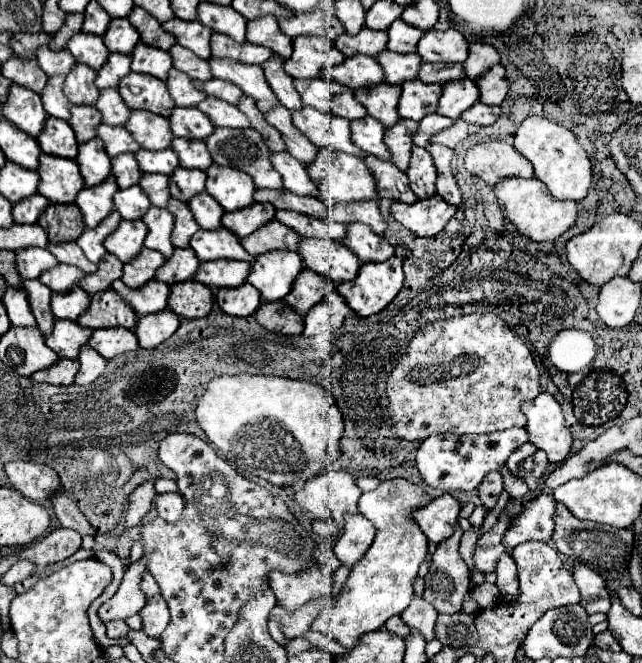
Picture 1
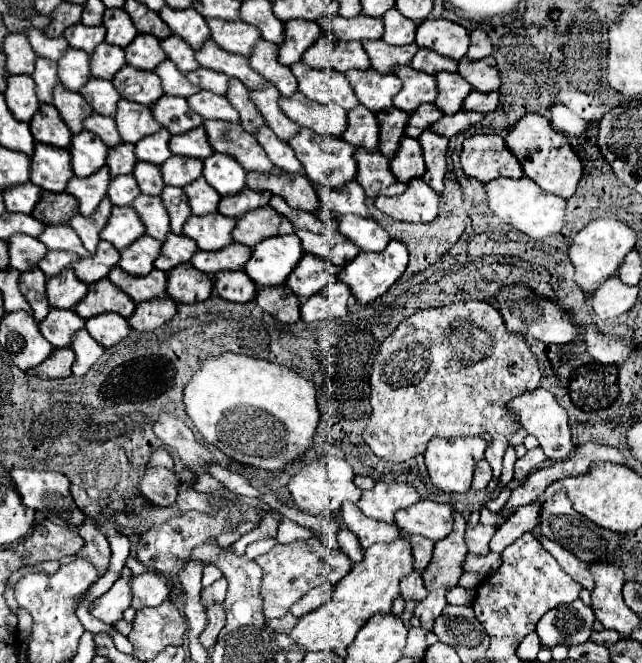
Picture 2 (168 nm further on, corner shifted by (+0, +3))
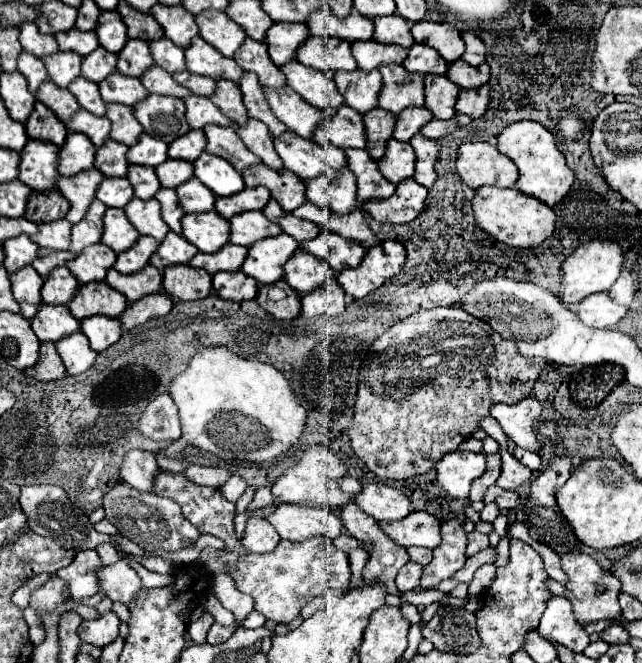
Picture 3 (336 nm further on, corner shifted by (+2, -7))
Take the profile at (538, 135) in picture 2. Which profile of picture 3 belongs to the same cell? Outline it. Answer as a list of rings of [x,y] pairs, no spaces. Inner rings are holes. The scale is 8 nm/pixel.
[[[520,120],[502,130],[496,144],[498,152],[508,156],[518,166],[516,188],[528,196],[536,196],[548,206],[556,206],[570,190],[574,182],[574,172],[566,166],[562,152],[556,148],[554,136],[534,120]]]

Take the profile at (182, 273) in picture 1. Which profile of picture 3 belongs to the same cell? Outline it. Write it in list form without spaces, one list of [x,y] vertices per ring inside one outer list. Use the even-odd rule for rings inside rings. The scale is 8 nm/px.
[[[168,232],[166,238],[162,240],[162,244],[158,246],[156,254],[152,254],[150,264],[156,266],[158,270],[164,270],[166,266],[172,266],[172,264],[186,264],[186,262],[190,262],[190,258],[196,252],[198,252],[196,246],[192,246],[182,234]]]

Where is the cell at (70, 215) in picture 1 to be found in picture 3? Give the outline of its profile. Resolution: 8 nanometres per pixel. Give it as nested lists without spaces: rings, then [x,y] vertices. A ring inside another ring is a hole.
[[[52,188],[48,192],[30,194],[24,218],[28,218],[30,222],[36,222],[36,224],[52,222],[52,220],[62,220],[68,210],[70,210],[68,200],[60,194],[58,188]]]

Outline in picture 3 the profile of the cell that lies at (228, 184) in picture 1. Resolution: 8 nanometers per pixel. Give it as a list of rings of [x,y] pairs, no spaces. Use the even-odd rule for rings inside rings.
[[[200,154],[194,162],[194,176],[206,184],[216,196],[232,196],[244,190],[242,176],[234,170],[234,166],[214,154]]]

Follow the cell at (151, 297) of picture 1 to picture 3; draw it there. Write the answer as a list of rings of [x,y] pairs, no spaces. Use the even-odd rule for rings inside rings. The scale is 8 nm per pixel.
[[[152,264],[144,266],[144,270],[136,274],[120,274],[112,268],[106,274],[106,282],[118,292],[122,292],[128,298],[128,302],[136,302],[142,296],[156,294],[162,290],[162,274]]]

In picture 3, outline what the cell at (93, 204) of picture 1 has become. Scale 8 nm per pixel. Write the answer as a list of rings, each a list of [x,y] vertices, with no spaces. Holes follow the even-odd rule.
[[[96,168],[86,170],[86,174],[80,174],[76,178],[58,176],[58,188],[64,194],[64,198],[70,202],[70,210],[66,214],[68,222],[76,224],[76,222],[80,222],[84,218],[90,202],[96,196],[96,188],[100,186],[102,178],[104,176]]]

